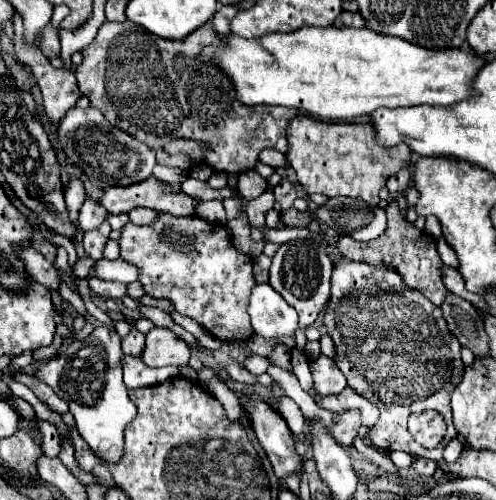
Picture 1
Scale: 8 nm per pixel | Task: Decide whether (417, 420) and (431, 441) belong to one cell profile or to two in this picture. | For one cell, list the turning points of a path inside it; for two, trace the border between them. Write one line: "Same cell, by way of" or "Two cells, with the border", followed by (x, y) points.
Same cell, by way of (430, 441)

